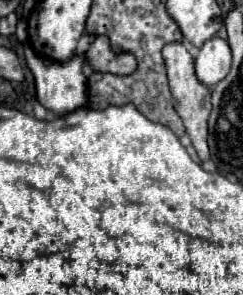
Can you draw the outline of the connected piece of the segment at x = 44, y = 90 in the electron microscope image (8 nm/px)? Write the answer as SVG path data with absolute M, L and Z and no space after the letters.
M27 47L25 49L25 59L29 69L35 75L35 87L37 87L37 101L51 113L55 115L67 115L79 107L83 107L87 103L87 79L81 71L81 67L85 65L85 59L75 55L71 61L67 63L49 63L45 65L37 55L33 55L33 51Z

